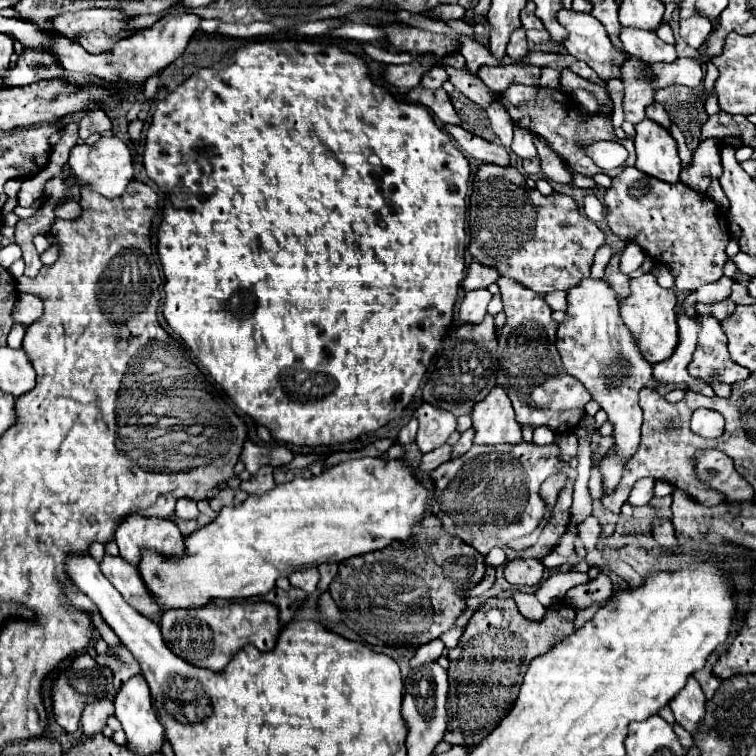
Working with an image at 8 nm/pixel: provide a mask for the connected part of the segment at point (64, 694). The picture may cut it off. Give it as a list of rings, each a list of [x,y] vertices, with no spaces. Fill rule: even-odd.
[[[80,654],[78,658],[74,658],[74,662],[70,664],[68,670],[64,670],[58,680],[54,682],[54,688],[52,688],[52,700],[54,700],[54,716],[56,716],[56,722],[70,734],[78,732],[78,726],[80,726],[80,716],[82,716],[82,710],[86,704],[94,704],[102,698],[108,698],[108,700],[114,700],[118,694],[118,690],[114,688],[112,684],[112,672],[110,668],[98,664],[92,656],[88,654]]]

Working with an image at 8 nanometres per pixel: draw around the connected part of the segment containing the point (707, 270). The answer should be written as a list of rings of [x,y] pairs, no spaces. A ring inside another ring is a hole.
[[[628,166],[612,180],[612,186],[604,194],[604,204],[608,206],[608,226],[612,232],[618,234],[624,244],[636,242],[652,258],[666,264],[676,276],[678,290],[694,292],[722,278],[724,262],[728,260],[724,250],[730,242],[728,218],[706,194],[694,192],[682,182],[670,184],[646,176],[638,172],[636,166]]]

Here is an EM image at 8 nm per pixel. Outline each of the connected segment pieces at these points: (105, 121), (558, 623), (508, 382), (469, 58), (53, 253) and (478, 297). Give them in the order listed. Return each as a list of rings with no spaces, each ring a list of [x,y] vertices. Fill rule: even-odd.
[[[92,108],[92,112],[86,112],[84,114],[84,122],[80,122],[78,126],[80,126],[78,128],[78,134],[84,140],[92,132],[106,132],[106,130],[110,130],[112,128],[112,122],[110,122],[110,118],[106,116],[106,112],[102,108],[98,108],[98,110]]]
[[[488,598],[488,602],[482,604],[468,620],[468,626],[458,646],[448,652],[448,660],[450,660],[448,716],[450,716],[450,722],[448,722],[444,740],[450,744],[462,744],[462,746],[472,748],[482,738],[486,738],[498,726],[498,722],[510,712],[518,696],[528,664],[536,656],[544,654],[554,642],[572,634],[574,618],[576,618],[576,610],[570,608],[562,600],[548,606],[542,620],[528,620],[520,614],[514,602]],[[510,634],[522,640],[518,640],[518,644],[512,644]]]
[[[500,278],[498,286],[506,314],[506,326],[498,336],[498,384],[508,390],[516,418],[522,426],[530,424],[536,428],[540,424],[546,424],[556,434],[572,432],[584,418],[584,406],[590,402],[590,394],[584,390],[582,382],[566,374],[562,368],[560,356],[554,346],[558,324],[550,316],[552,310],[542,300],[542,294],[530,292],[514,280]]]
[[[462,36],[462,50],[460,54],[464,56],[466,64],[472,66],[482,66],[482,64],[498,64],[496,56],[492,56],[492,52],[488,52],[488,48],[484,48],[478,40],[470,40],[470,36]]]
[[[51,232],[47,233],[45,236],[50,240],[51,244],[40,254],[40,258],[44,260],[46,266],[50,266],[50,264],[54,264],[56,260],[58,260],[60,246]]]
[[[474,290],[474,292],[466,292],[462,304],[460,304],[460,312],[458,318],[464,324],[478,324],[484,316],[486,316],[486,306],[492,300],[492,294],[488,290]]]

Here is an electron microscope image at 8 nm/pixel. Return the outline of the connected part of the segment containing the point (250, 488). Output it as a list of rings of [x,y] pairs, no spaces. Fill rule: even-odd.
[[[264,466],[256,476],[252,476],[248,482],[242,482],[240,484],[240,490],[242,492],[248,492],[248,494],[262,494],[262,492],[268,492],[272,490],[276,484],[274,484],[274,478],[272,478],[272,468],[270,466]]]

